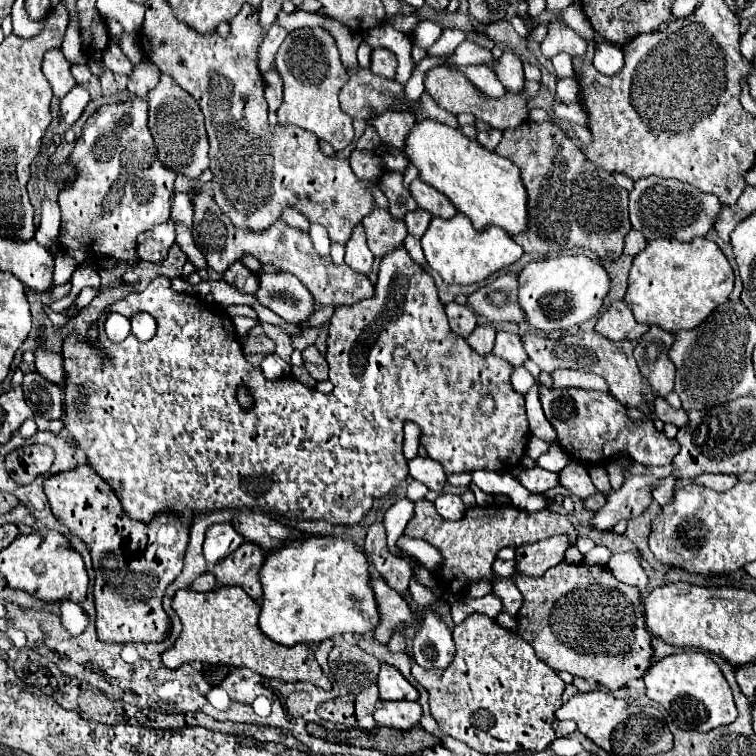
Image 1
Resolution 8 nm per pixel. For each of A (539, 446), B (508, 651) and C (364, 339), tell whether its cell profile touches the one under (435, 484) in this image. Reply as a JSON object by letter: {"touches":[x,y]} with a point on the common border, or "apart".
{"A":"apart","B":"apart","C":{"touches":[440,463]}}

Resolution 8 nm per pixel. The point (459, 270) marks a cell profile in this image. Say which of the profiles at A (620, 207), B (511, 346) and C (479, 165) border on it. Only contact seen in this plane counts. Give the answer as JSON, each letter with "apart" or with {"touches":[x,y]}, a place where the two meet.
{"A":{"touches":[518,243]},"B":"apart","C":{"touches":[487,227]}}

